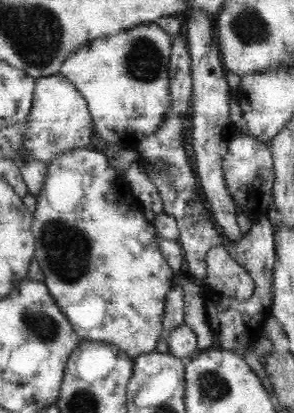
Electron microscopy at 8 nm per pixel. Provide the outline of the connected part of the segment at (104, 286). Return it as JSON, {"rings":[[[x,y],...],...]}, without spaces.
{"rings":[[[79,147],[79,149],[71,149],[71,151],[65,151],[61,155],[57,155],[55,159],[51,159],[51,163],[48,165],[47,177],[55,177],[55,173],[59,169],[73,169],[73,171],[79,171],[81,173],[81,187],[83,187],[83,199],[77,203],[75,211],[68,211],[61,213],[61,211],[55,211],[51,207],[51,203],[47,199],[47,193],[45,189],[42,189],[37,198],[37,205],[34,211],[34,220],[32,223],[32,232],[35,239],[34,259],[37,260],[43,274],[45,275],[44,283],[48,287],[50,294],[53,296],[53,300],[57,303],[57,306],[61,308],[61,312],[67,317],[69,323],[74,330],[78,333],[78,336],[83,340],[105,342],[116,345],[121,350],[128,353],[128,355],[135,359],[141,354],[147,354],[155,351],[157,341],[160,337],[166,337],[164,335],[162,320],[163,313],[165,313],[165,305],[167,303],[167,292],[175,284],[172,279],[174,272],[169,263],[164,259],[161,249],[158,244],[158,235],[160,235],[157,227],[145,219],[143,215],[143,208],[139,205],[139,201],[127,190],[125,193],[121,192],[121,189],[115,187],[111,179],[113,178],[113,171],[108,162],[108,157],[102,152],[94,150],[91,147]]]}

